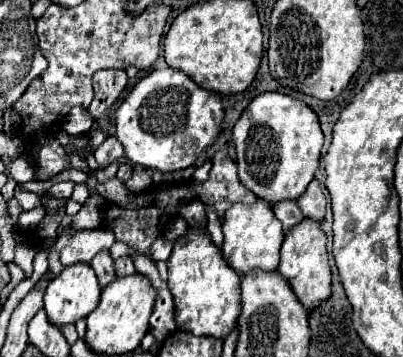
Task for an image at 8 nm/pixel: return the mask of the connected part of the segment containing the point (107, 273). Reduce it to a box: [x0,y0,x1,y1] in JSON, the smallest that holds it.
[91,249,115,287]

